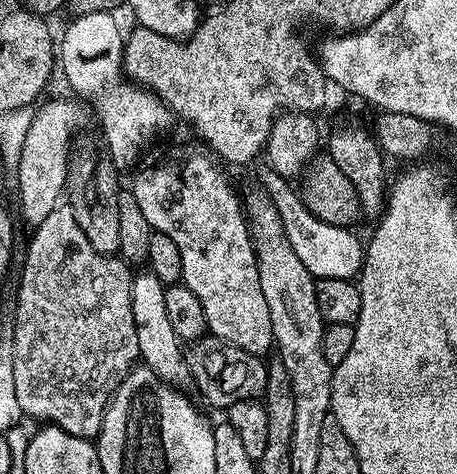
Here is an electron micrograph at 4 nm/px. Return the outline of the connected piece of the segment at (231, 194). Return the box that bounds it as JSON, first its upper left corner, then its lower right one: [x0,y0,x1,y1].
[129,148,275,355]

